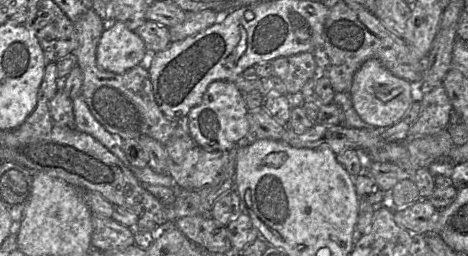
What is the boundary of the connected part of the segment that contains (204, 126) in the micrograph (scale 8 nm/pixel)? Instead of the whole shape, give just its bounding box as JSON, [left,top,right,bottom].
[185,81,249,152]

